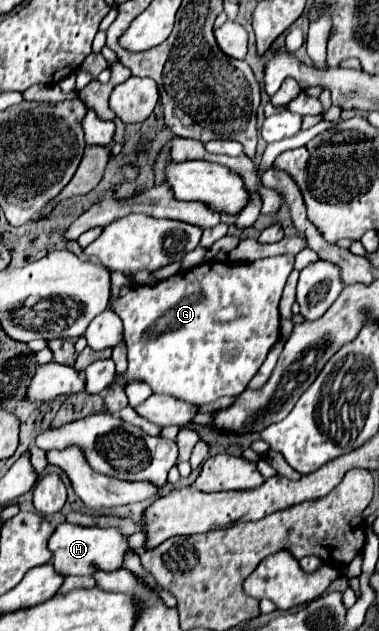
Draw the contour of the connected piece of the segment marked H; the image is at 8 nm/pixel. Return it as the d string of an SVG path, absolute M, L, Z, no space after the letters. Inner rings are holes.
M63 522L55 528L55 532L49 538L49 550L53 554L51 562L57 574L61 576L85 576L93 574L93 568L101 568L105 572L113 572L123 566L123 554L127 550L127 540L117 528L83 528L73 526L69 522Z

